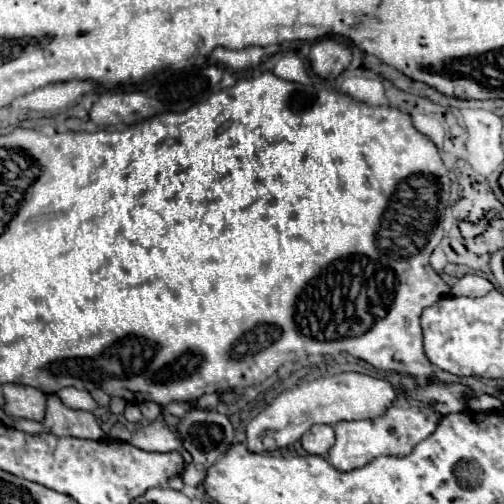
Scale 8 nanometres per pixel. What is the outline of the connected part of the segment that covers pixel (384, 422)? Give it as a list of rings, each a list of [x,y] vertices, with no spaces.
[[[389,406],[383,416],[377,416],[375,420],[355,420],[355,422],[339,422],[335,426],[337,440],[333,448],[329,450],[329,462],[339,472],[349,472],[355,468],[361,468],[369,464],[371,460],[379,456],[407,456],[415,444],[425,440],[439,422],[439,414],[429,410],[417,410],[417,408],[397,408]]]

